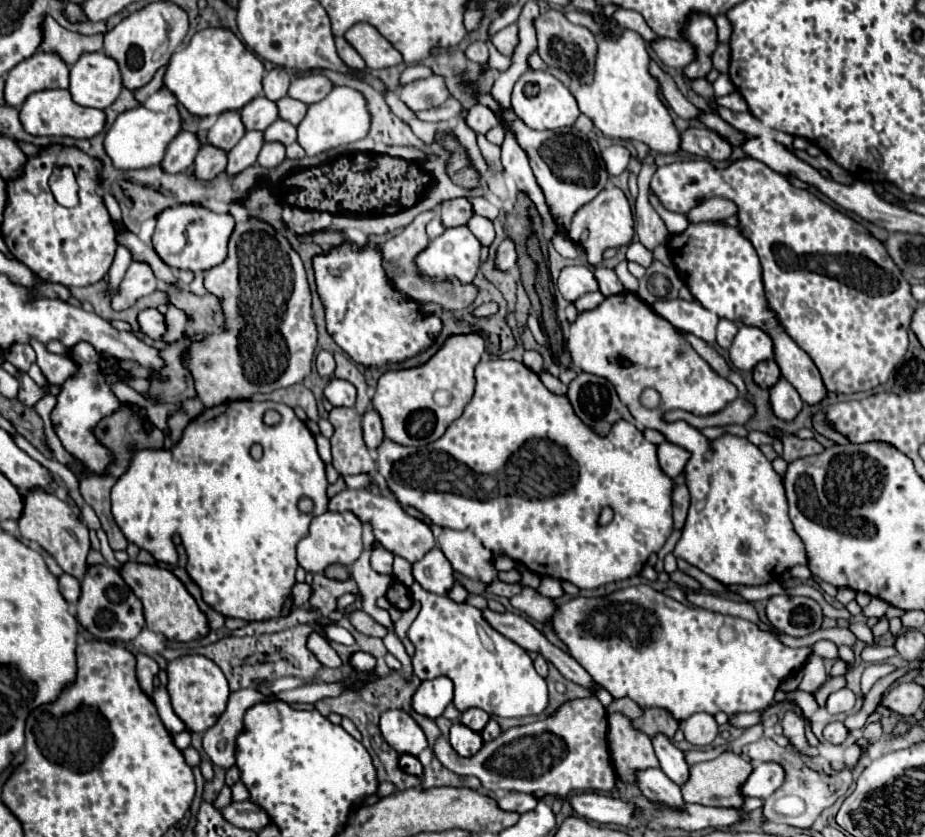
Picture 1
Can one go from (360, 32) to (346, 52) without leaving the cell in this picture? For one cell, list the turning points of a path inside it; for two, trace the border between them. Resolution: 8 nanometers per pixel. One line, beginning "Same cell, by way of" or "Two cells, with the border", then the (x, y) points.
Two cells, with the border (344, 36), (345, 39), (347, 39), (347, 41), (357, 50), (357, 53), (359, 53), (359, 55), (363, 57), (365, 63), (367, 64), (367, 68)

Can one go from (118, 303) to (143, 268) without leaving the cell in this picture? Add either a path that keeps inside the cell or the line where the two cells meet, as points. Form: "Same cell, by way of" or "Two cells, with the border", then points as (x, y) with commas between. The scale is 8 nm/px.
Same cell, by way of (133, 286)

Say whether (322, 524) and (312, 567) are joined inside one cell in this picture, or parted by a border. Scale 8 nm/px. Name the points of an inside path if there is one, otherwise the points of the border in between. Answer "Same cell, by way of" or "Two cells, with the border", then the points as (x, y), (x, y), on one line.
Same cell, by way of (326, 548)

